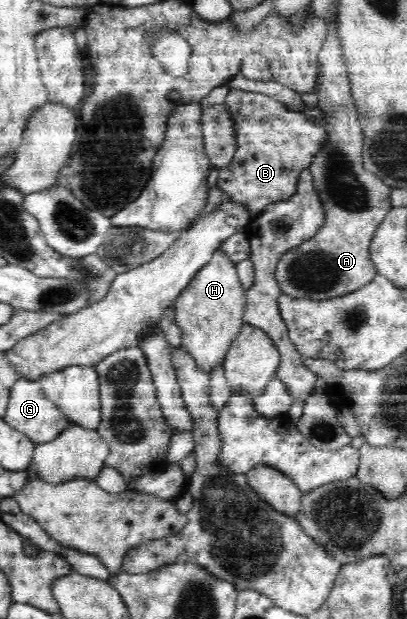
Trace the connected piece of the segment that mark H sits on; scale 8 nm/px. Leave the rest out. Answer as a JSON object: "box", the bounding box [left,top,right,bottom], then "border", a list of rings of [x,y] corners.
{"box":[172,247,246,374],"border":[[[219,247],[172,306],[178,327],[181,328],[182,348],[197,362],[199,370],[211,374],[212,370],[224,366],[231,343],[245,325],[245,305],[246,291],[237,276],[235,263]]]}

